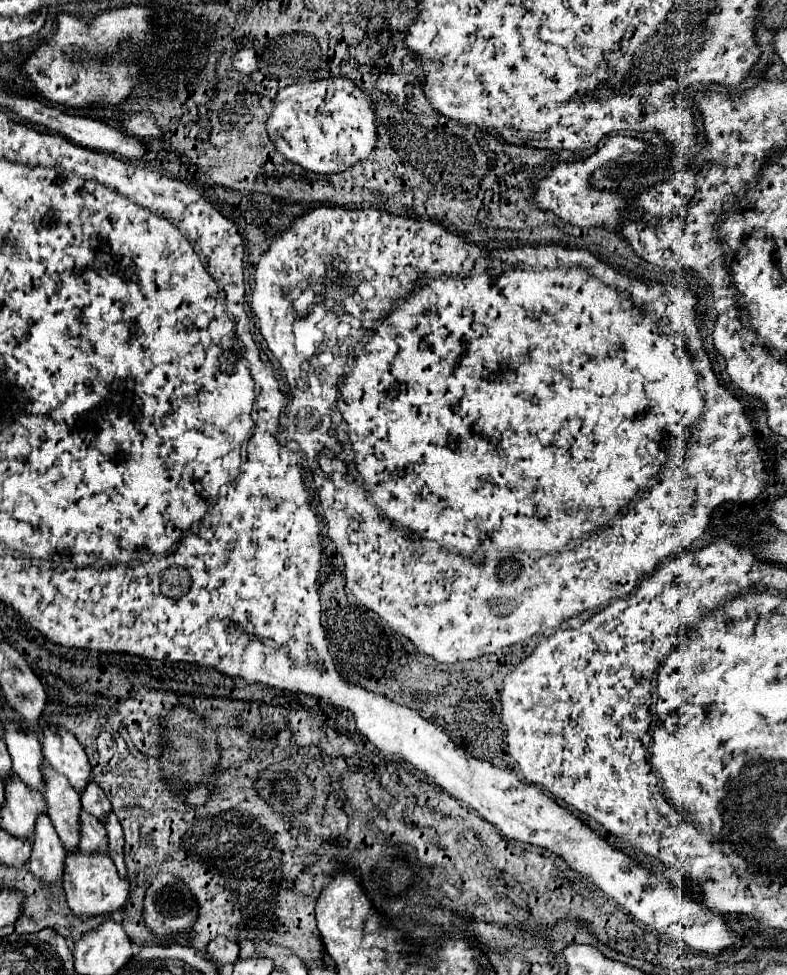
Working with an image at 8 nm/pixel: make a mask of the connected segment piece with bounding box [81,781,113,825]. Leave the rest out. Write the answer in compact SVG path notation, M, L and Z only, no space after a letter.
M91 781L91 783L87 785L87 789L85 789L83 797L81 797L81 805L83 805L83 809L87 809L87 813L95 815L97 821L103 823L103 825L105 825L107 815L113 811L107 795L103 793L101 787L97 787L95 781Z

